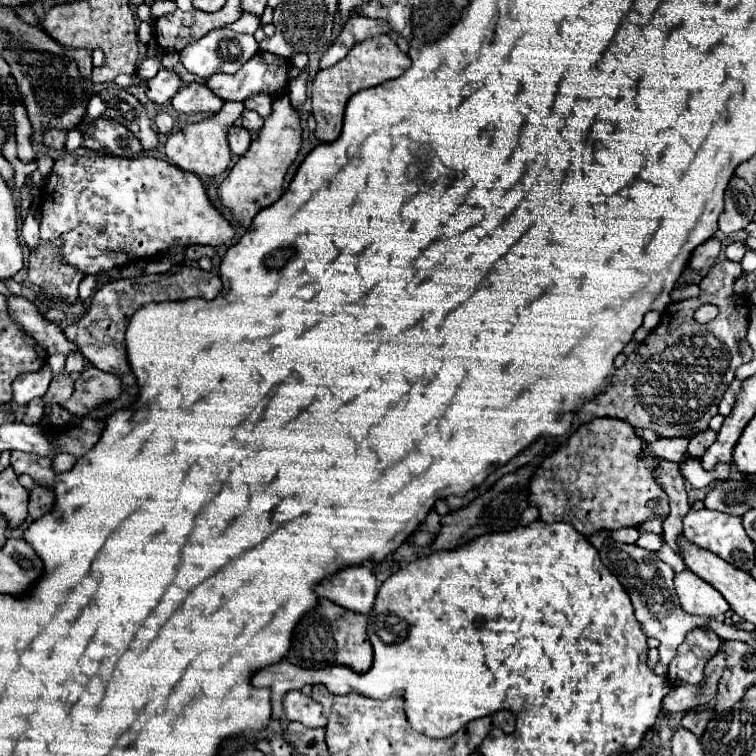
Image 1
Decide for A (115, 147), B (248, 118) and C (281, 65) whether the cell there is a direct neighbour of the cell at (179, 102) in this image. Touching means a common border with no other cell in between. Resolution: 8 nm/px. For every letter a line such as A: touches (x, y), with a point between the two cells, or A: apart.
A: apart
B: apart
C: touches (214, 93)

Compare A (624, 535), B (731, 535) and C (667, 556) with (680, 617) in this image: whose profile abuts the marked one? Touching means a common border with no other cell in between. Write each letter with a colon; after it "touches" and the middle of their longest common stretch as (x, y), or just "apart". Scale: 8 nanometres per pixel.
A: touches (620, 541)
B: apart
C: touches (665, 562)

